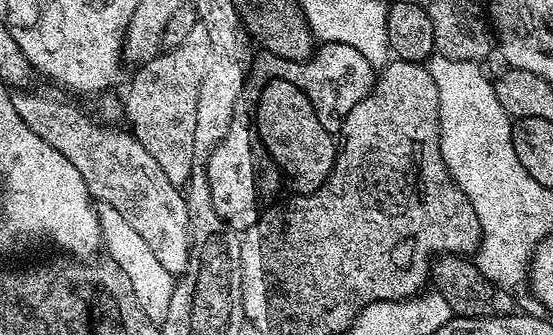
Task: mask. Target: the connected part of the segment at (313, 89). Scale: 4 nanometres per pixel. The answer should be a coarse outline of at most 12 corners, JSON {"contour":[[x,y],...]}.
{"contour":[[322,43],[300,63],[269,53],[253,82],[292,81],[320,125],[341,132],[374,88],[352,45]]}

